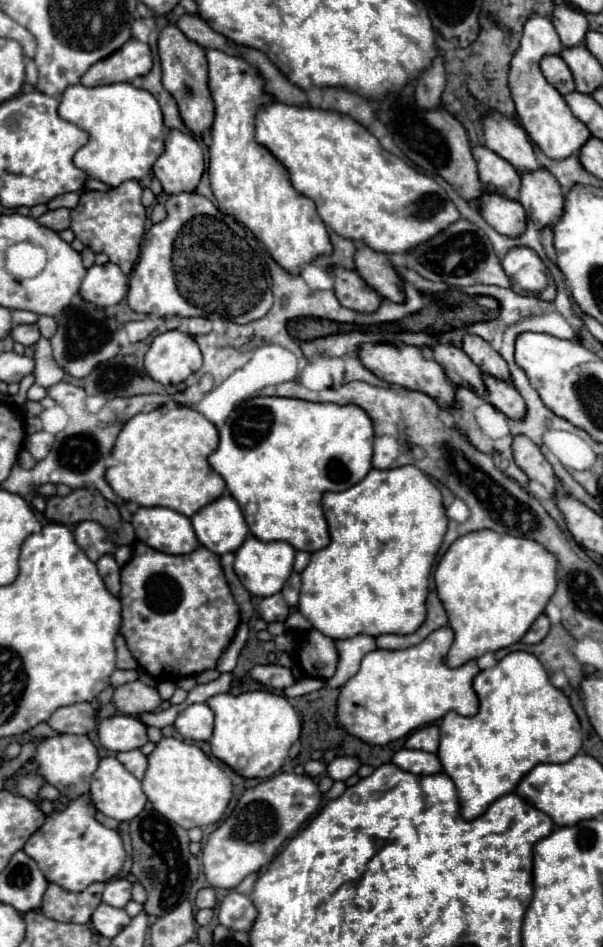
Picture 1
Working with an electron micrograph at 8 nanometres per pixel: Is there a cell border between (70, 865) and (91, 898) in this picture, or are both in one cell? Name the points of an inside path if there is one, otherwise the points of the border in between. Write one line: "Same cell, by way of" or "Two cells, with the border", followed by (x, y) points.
Two cells, with the border (50, 883), (59, 885), (63, 890), (72, 893), (83, 892), (91, 884), (96, 884), (97, 882), (105, 883)

